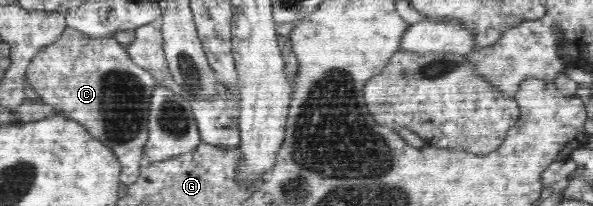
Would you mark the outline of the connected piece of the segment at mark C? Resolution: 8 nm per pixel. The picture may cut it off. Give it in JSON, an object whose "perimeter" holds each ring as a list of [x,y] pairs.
{"perimeter":[[[67,28],[55,43],[35,54],[26,78],[44,103],[78,121],[95,139],[115,152],[121,166],[121,183],[130,186],[136,182],[143,168],[149,108],[157,84],[147,70],[131,59],[126,45],[114,37],[95,38]]]}

